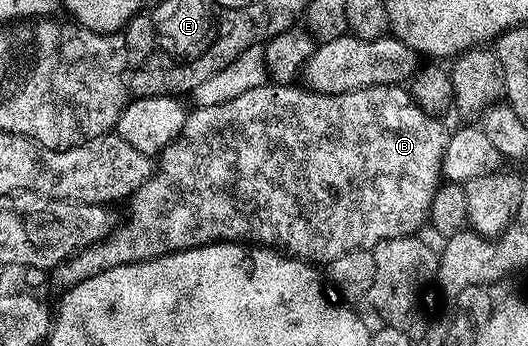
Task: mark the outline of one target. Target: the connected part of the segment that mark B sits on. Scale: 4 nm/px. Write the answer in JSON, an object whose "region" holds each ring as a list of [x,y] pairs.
{"region":[[[264,84],[243,92],[233,100],[224,101],[223,104],[190,109],[186,113],[179,136],[171,140],[171,144],[167,144],[156,159],[153,174],[133,193],[133,197],[128,199],[129,215],[126,216],[125,223],[117,231],[113,230],[104,240],[85,246],[82,250],[76,251],[72,257],[58,262],[52,271],[53,278],[61,288],[68,288],[107,268],[115,268],[128,262],[145,262],[149,258],[190,250],[196,246],[206,246],[212,242],[260,244],[286,256],[299,258],[303,262],[327,264],[352,250],[372,250],[375,244],[379,244],[379,240],[416,235],[417,229],[421,225],[423,227],[426,225],[429,205],[437,187],[443,182],[442,166],[450,131],[445,130],[441,122],[444,121],[440,117],[423,112],[423,108],[419,108],[419,104],[413,102],[412,93],[401,84],[366,86],[346,94],[317,94],[297,84]]]}

